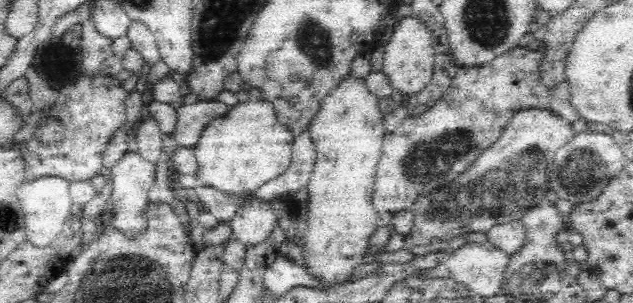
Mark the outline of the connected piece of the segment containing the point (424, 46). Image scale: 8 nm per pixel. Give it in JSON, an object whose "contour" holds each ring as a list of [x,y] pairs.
{"contour":[[[418,16],[405,18],[395,24],[394,34],[385,46],[383,62],[380,68],[392,91],[402,94],[402,97],[415,96],[432,82],[434,51],[429,34],[419,23]]]}

